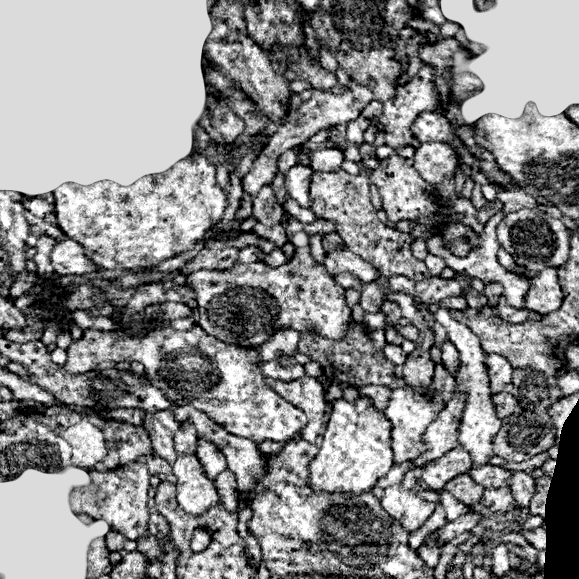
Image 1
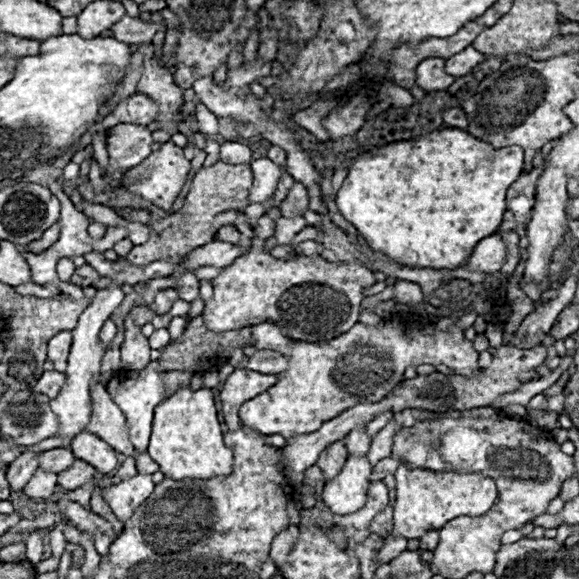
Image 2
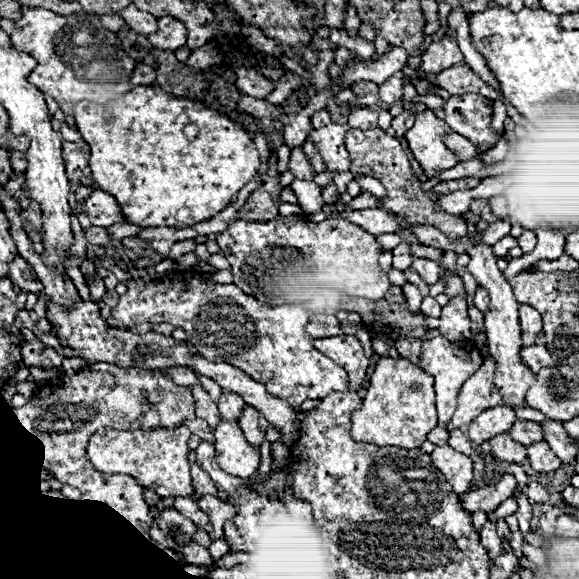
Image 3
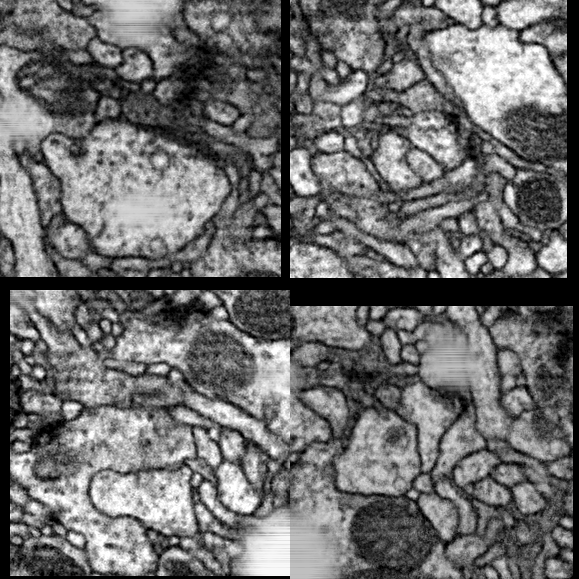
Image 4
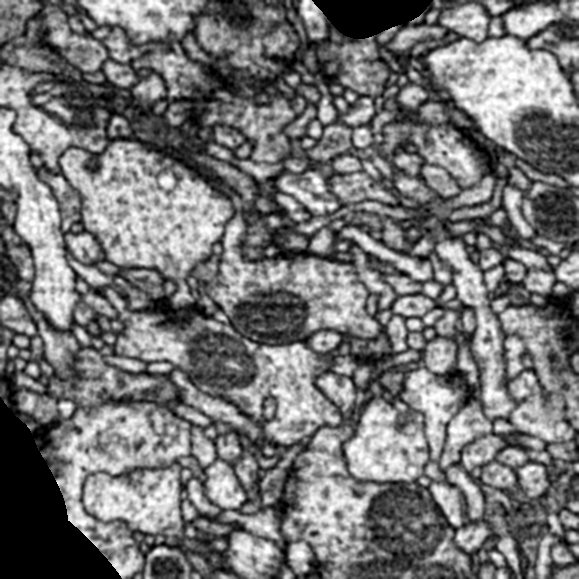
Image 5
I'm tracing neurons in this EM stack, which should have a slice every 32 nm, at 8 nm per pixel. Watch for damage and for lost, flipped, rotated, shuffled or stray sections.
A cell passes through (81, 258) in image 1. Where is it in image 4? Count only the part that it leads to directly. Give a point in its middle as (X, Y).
(72, 242)

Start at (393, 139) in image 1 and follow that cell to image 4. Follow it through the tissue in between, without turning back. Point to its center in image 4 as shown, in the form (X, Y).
(407, 74)

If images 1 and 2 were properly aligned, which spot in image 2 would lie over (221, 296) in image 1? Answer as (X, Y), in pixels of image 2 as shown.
(338, 293)

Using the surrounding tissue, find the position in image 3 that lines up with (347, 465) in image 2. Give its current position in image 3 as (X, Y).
(238, 427)

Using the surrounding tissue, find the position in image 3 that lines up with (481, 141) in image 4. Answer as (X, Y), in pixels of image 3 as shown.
(515, 125)

